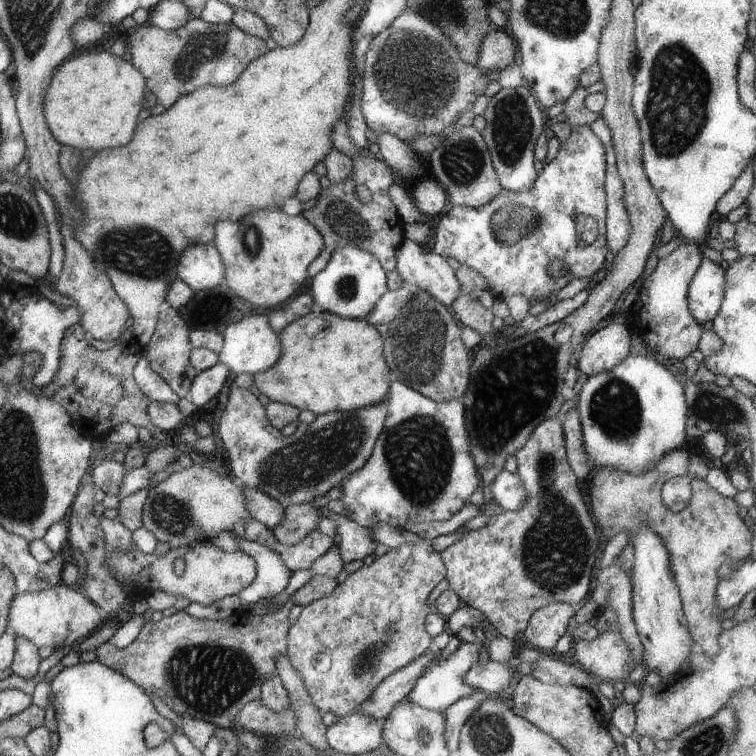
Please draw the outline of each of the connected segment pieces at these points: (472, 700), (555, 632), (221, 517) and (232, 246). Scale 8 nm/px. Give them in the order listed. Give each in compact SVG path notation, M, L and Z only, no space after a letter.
M474 690L472 696L466 696L460 698L455 705L448 706L447 710L444 710L444 718L447 719L447 740L448 750L452 750L453 753L459 751L459 735L466 722L473 716L474 712L478 710L478 706L492 698L492 693L482 690Z
M552 602L532 614L522 637L536 650L552 650L568 630L574 612L577 610L570 604Z
M199 465L173 472L164 482L148 489L142 510L143 527L171 548L190 546L194 540L207 541L220 532L232 533L240 520L246 526L251 519L240 484L233 477Z
M256 210L256 213L232 222L224 220L215 228L212 242L226 264L225 280L239 298L258 308L274 308L298 294L310 267L326 248L323 236L302 214L289 216L281 210Z

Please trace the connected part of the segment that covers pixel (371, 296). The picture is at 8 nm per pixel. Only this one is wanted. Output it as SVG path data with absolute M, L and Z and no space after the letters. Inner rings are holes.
M344 246L332 254L326 268L312 278L304 293L310 294L323 311L341 318L362 319L387 294L386 273L375 255L358 246Z

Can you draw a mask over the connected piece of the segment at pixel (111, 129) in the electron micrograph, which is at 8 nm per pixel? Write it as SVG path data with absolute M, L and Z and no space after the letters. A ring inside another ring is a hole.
M82 50L60 66L44 98L44 117L60 144L80 150L124 146L132 140L142 110L144 76L131 62L110 52Z

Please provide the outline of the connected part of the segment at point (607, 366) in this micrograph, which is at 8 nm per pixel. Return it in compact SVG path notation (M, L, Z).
M612 322L594 332L588 342L584 342L577 361L578 372L590 377L613 370L616 364L628 357L630 346L631 334L628 326Z

